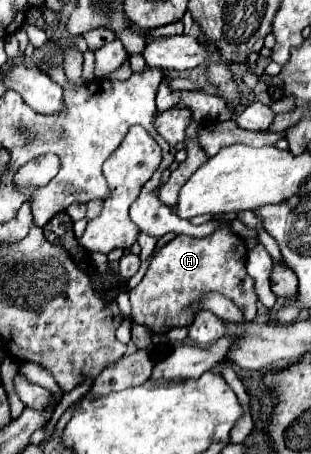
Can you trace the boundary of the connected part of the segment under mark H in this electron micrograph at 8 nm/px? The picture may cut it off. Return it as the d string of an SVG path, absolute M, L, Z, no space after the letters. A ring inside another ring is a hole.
M218 218L218 228L210 236L176 236L154 254L146 276L130 290L132 320L146 326L152 334L166 334L176 326L186 328L200 312L200 308L196 310L192 304L200 302L208 292L220 292L230 298L244 312L248 322L254 320L258 296L254 290L254 278L248 276L244 266L246 256L248 248L244 240L230 230L230 222L224 218Z

